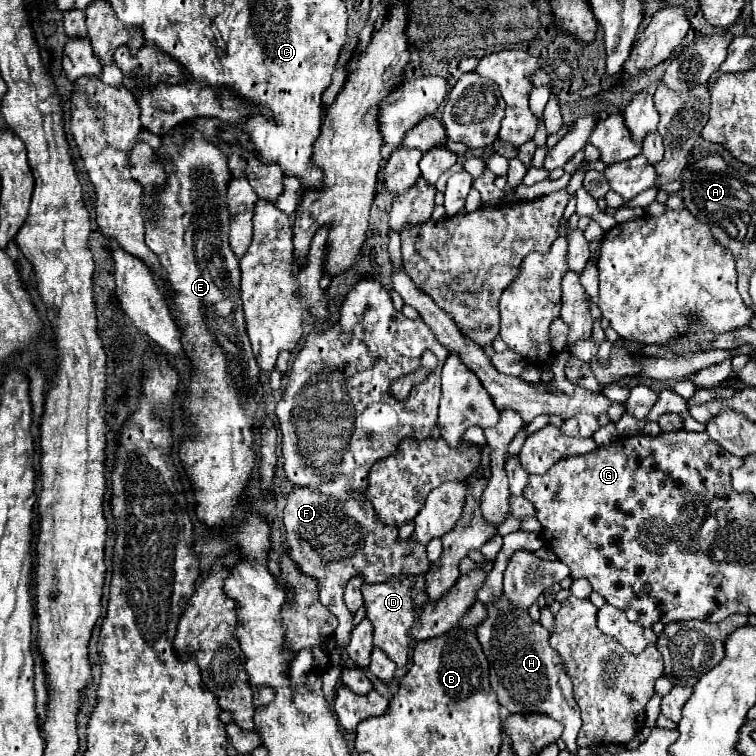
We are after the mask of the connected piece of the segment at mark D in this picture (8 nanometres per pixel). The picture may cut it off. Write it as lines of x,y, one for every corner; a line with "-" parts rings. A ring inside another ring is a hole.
424,574
416,578
394,576
382,584
362,584
362,596
366,606
366,618
374,628
374,646
384,650
396,662
398,668
406,666
408,646
410,646
408,634
410,634
410,628
414,626
414,608
416,612
420,612
422,606
428,602

